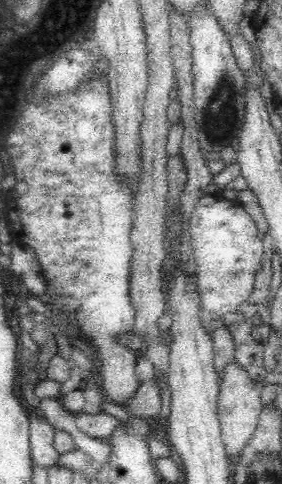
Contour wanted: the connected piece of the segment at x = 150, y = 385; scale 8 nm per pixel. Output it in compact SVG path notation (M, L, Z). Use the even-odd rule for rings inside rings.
M155 378L144 381L135 393L124 403L130 417L155 417L159 414L161 398Z

